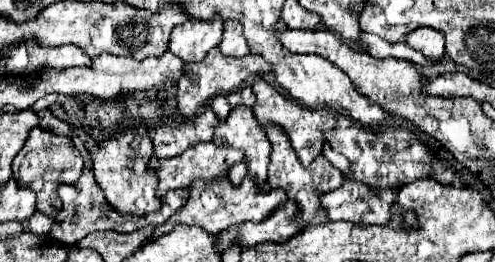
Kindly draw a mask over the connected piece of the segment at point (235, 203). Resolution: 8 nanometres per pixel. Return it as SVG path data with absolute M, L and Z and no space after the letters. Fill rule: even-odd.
M223 177L221 181L193 181L193 185L189 185L189 197L187 197L187 203L161 227L157 227L149 241L155 241L157 237L173 231L173 227L177 225L199 225L201 229L205 229L207 233L211 235L217 235L217 233L223 233L225 229L229 229L231 225L235 223L241 223L241 221L261 221L265 217L271 215L271 211L281 205L285 201L285 193L279 191L279 189L271 189L269 183L257 187L253 185L253 181L249 181L249 177L245 177L245 181L241 183L241 187L233 187L229 185L229 179Z

